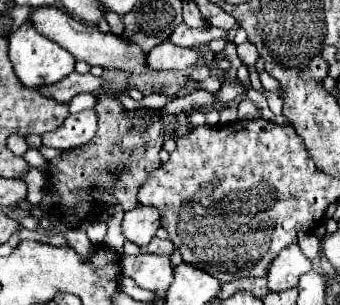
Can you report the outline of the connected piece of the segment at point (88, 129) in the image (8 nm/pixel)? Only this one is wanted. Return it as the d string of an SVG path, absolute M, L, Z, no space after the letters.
M83 110L79 114L69 114L65 122L43 136L43 146L71 150L87 144L97 132L97 114L93 110Z

